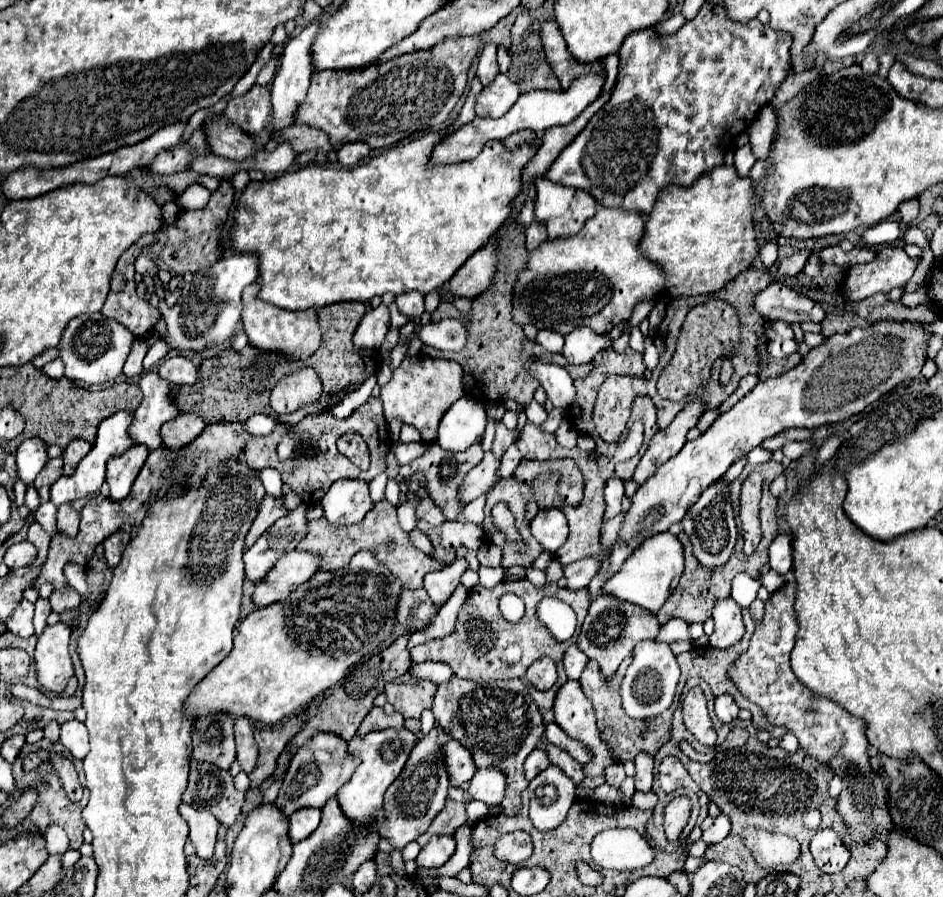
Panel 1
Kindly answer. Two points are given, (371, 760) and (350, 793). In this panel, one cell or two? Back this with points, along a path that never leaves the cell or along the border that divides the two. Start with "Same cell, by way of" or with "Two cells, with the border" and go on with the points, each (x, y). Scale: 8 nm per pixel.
Same cell, by way of (360, 777)

